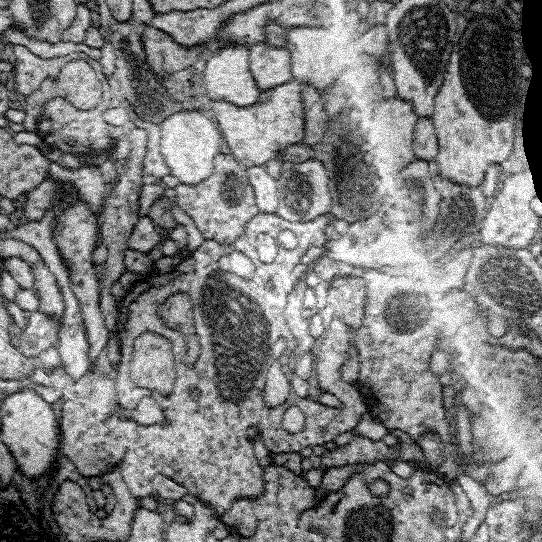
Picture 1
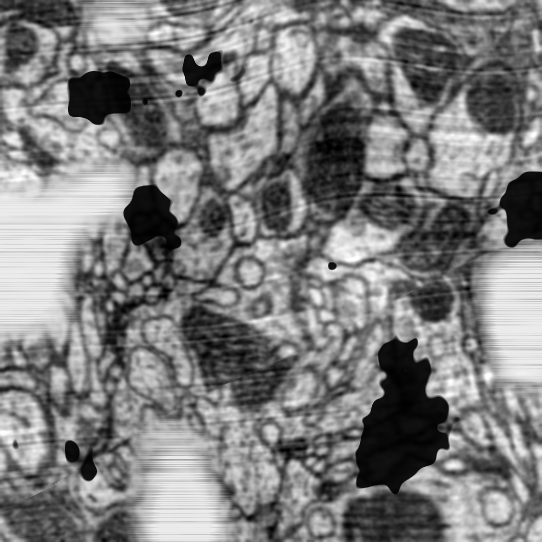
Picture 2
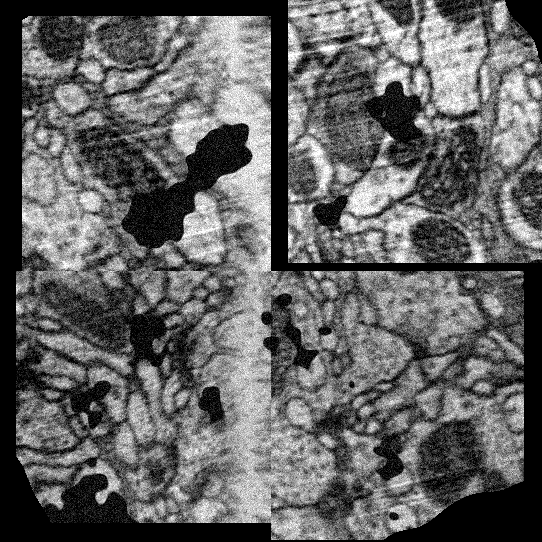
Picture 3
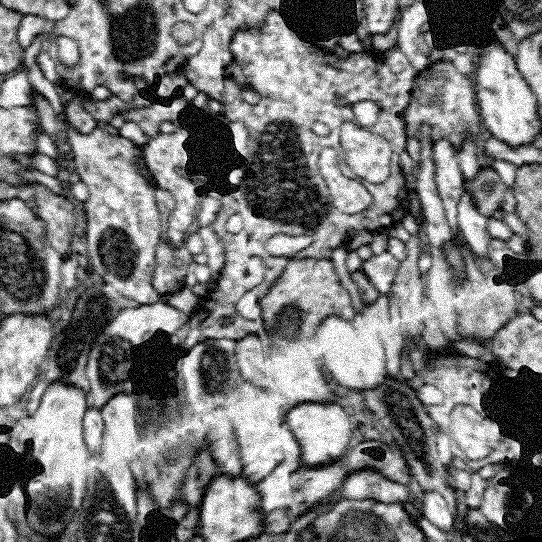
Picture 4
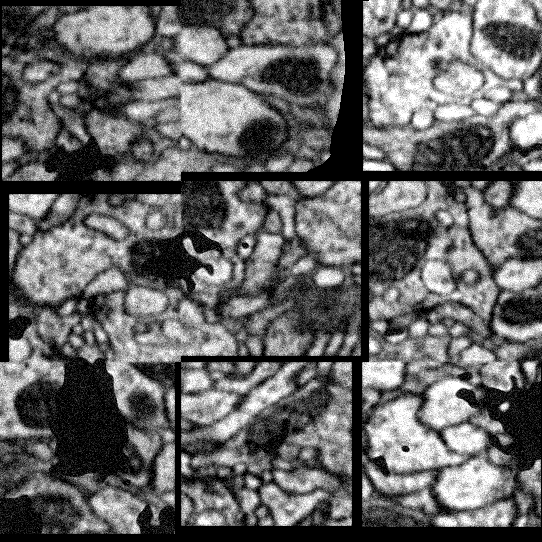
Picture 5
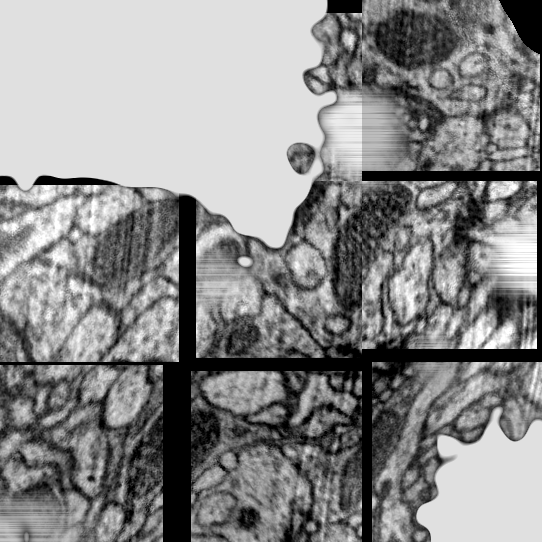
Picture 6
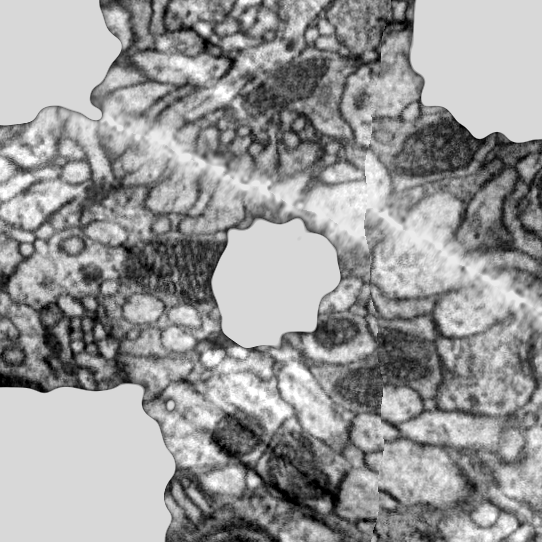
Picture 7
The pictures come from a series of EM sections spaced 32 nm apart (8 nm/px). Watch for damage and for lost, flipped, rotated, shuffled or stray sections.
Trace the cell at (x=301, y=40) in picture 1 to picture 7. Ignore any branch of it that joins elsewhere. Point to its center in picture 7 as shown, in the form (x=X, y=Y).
(x=462, y=314)

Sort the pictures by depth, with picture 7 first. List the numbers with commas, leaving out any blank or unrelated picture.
7, 6, 5, 3, 2, 4, 1

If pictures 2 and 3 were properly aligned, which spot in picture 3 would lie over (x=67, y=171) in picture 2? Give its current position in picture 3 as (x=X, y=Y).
(x=63, y=262)

